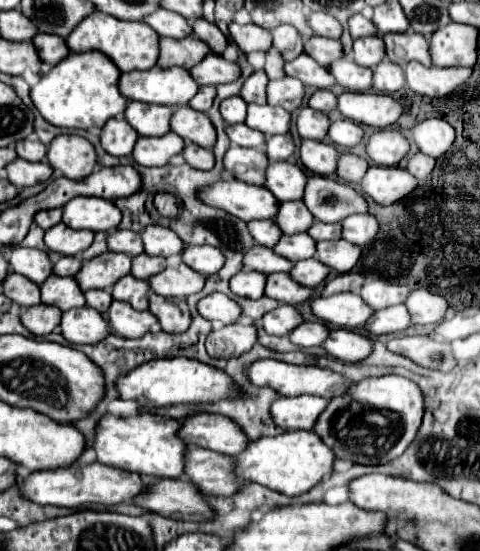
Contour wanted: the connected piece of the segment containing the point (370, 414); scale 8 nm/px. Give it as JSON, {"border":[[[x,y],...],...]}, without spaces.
{"border":[[[399,375],[365,377],[359,383],[353,383],[343,395],[329,401],[313,431],[339,459],[375,465],[387,463],[407,449],[421,425],[421,413],[423,397],[421,389],[413,381]]]}

